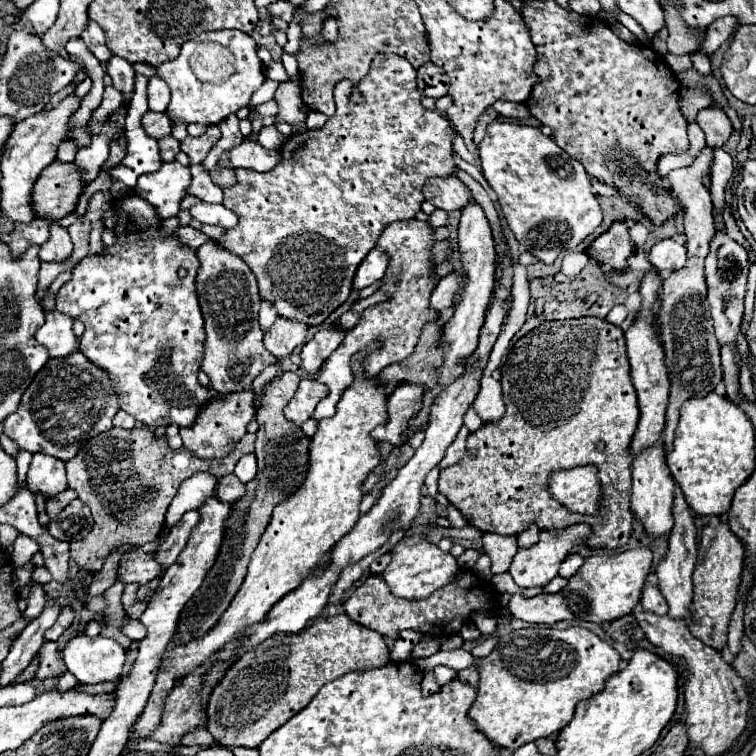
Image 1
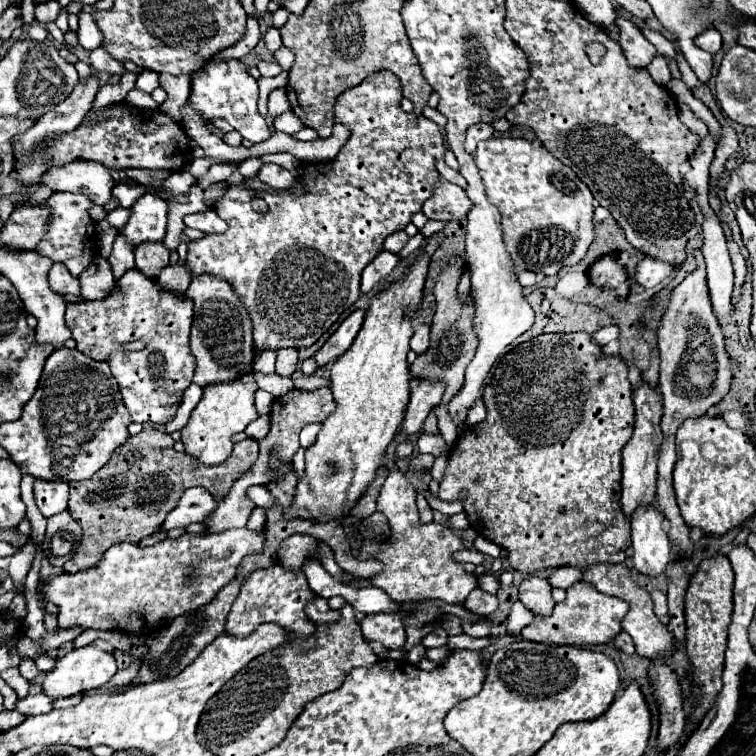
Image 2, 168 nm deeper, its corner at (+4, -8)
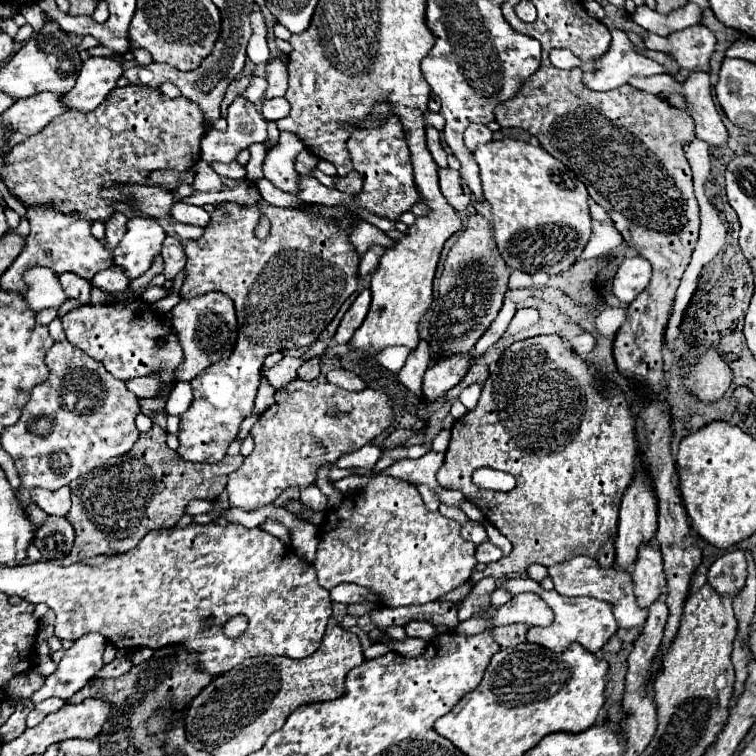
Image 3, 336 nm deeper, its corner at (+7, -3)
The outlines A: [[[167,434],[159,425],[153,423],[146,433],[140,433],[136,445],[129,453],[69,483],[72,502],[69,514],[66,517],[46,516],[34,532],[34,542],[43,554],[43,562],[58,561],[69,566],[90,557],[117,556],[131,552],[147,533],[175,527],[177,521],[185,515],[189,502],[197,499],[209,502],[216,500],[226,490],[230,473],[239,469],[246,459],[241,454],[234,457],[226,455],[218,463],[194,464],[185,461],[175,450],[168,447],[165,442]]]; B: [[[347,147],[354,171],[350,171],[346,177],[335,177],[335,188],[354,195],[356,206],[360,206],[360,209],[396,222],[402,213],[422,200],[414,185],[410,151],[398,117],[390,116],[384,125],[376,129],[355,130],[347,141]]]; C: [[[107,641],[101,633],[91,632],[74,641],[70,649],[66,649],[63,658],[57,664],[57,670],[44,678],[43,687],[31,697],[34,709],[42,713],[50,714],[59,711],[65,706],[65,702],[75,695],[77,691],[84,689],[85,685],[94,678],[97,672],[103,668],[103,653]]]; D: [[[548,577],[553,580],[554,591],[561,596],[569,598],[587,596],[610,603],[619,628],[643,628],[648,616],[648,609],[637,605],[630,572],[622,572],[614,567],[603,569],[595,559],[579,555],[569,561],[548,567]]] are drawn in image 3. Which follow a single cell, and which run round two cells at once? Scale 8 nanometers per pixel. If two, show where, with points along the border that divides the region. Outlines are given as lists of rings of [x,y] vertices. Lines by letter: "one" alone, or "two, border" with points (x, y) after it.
A: two, border (66, 517), (74, 531), (74, 538), (70, 550), (60, 562)
B: two, border (354, 169), (362, 179), (362, 188), (354, 196)
C: two, border (65, 701), (60, 697), (50, 697), (34, 704)
D: one

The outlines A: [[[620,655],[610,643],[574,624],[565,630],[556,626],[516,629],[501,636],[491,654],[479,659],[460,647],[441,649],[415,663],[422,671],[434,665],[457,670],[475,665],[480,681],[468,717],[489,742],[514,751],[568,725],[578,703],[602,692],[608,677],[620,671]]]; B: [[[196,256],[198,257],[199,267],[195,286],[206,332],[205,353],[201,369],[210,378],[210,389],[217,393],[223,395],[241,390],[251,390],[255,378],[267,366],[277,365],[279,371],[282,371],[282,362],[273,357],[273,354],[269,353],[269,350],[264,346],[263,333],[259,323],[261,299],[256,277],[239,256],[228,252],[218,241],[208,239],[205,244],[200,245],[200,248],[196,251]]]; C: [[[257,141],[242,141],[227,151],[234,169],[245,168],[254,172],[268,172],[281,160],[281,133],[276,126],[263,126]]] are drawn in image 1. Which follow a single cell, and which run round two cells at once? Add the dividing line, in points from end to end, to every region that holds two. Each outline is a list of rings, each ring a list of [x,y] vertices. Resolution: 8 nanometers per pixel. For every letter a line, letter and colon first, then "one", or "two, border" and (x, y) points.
A: one
B: one
C: two, border (257, 140), (263, 147), (280, 149)

